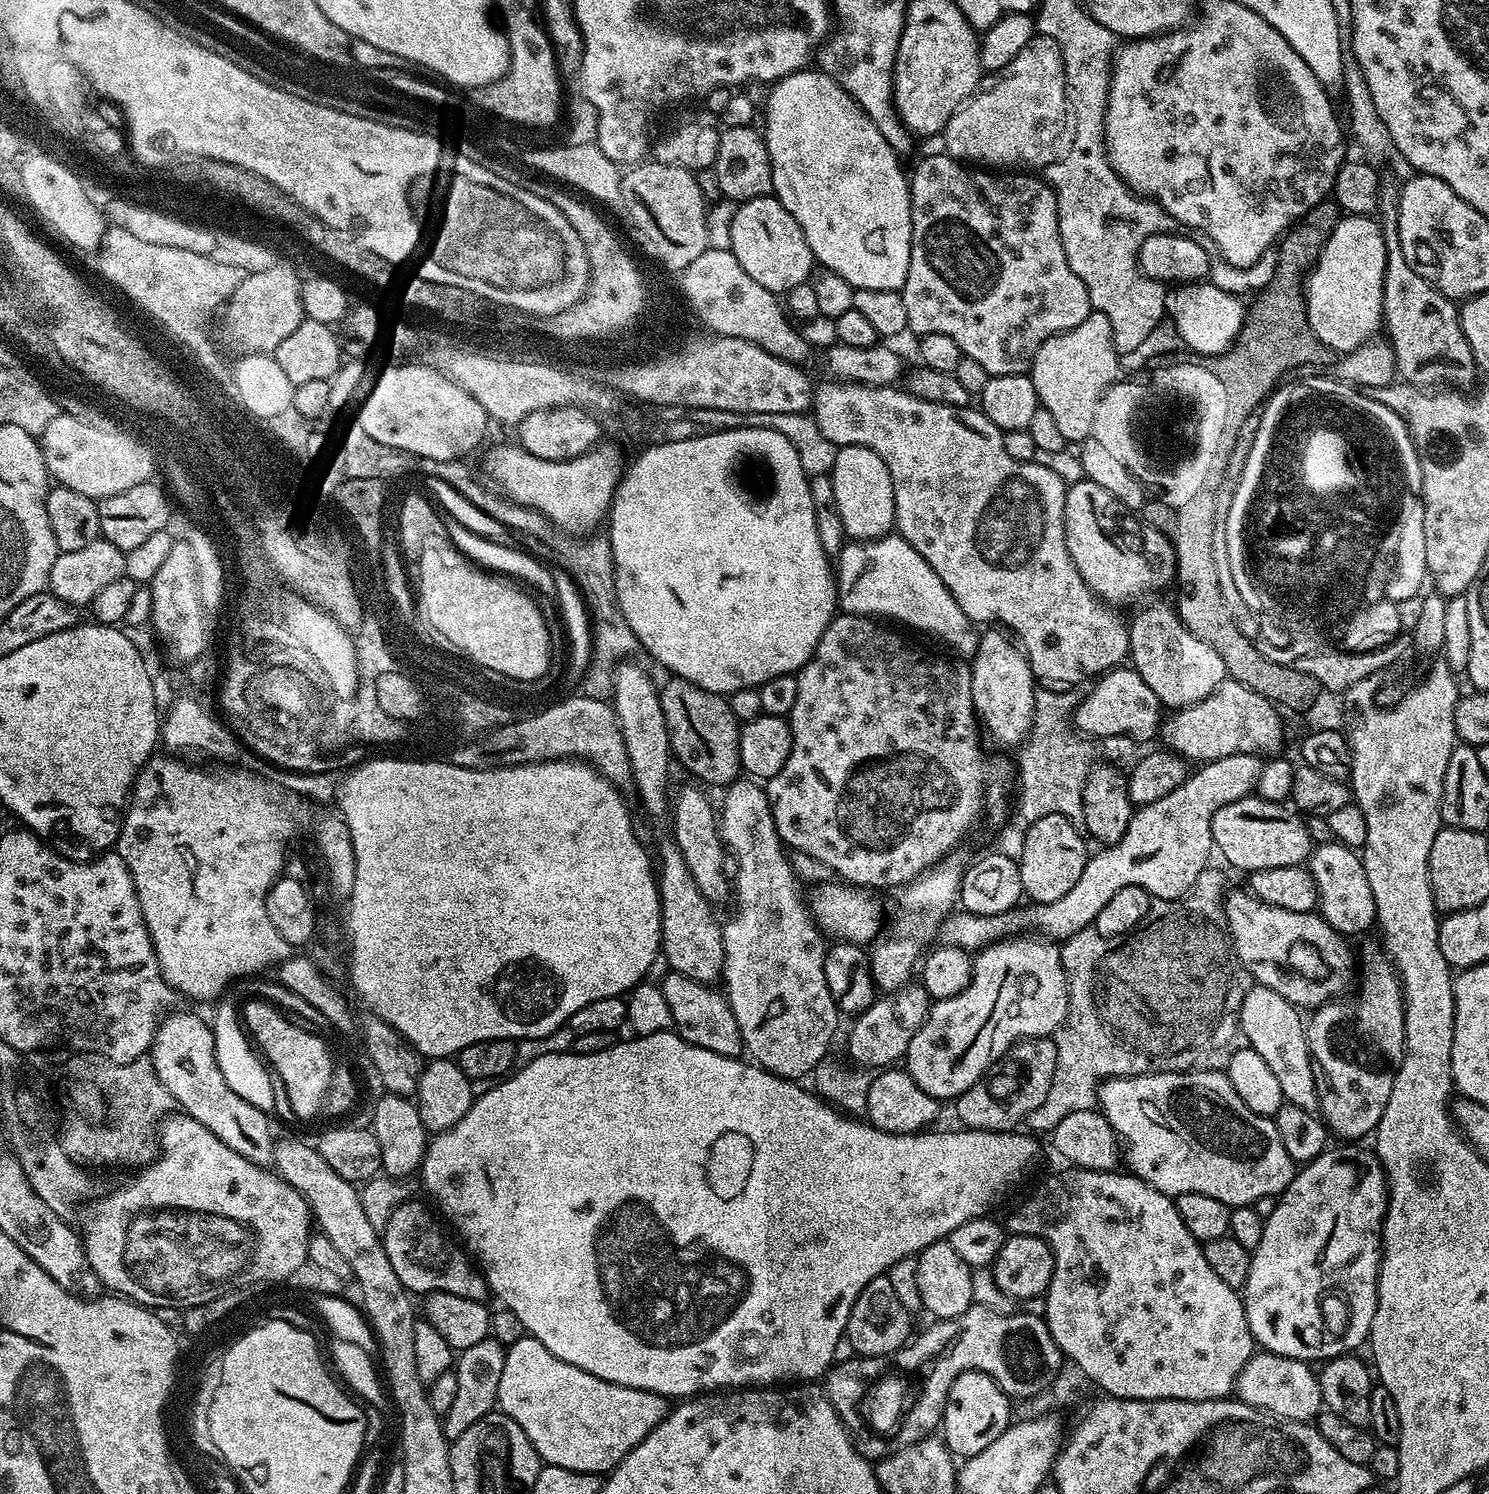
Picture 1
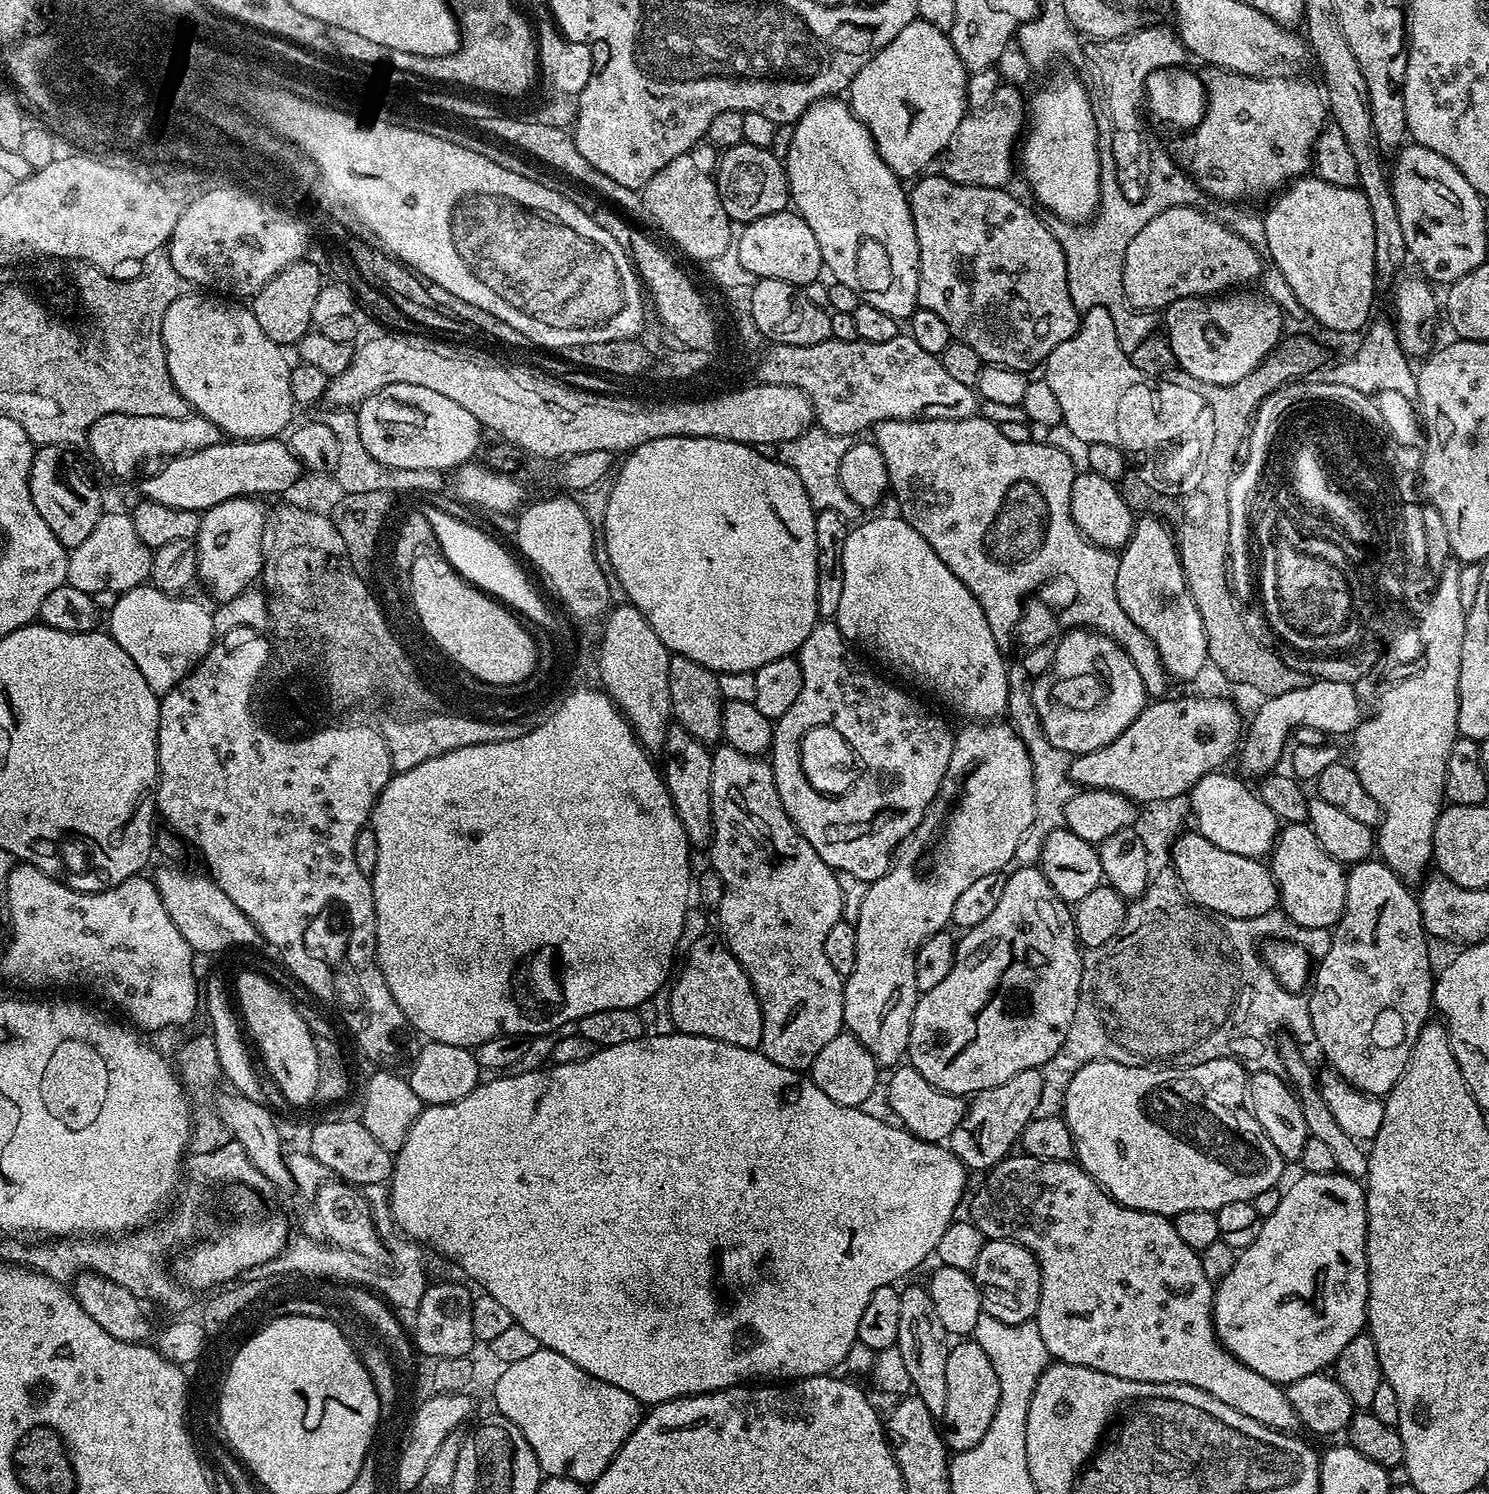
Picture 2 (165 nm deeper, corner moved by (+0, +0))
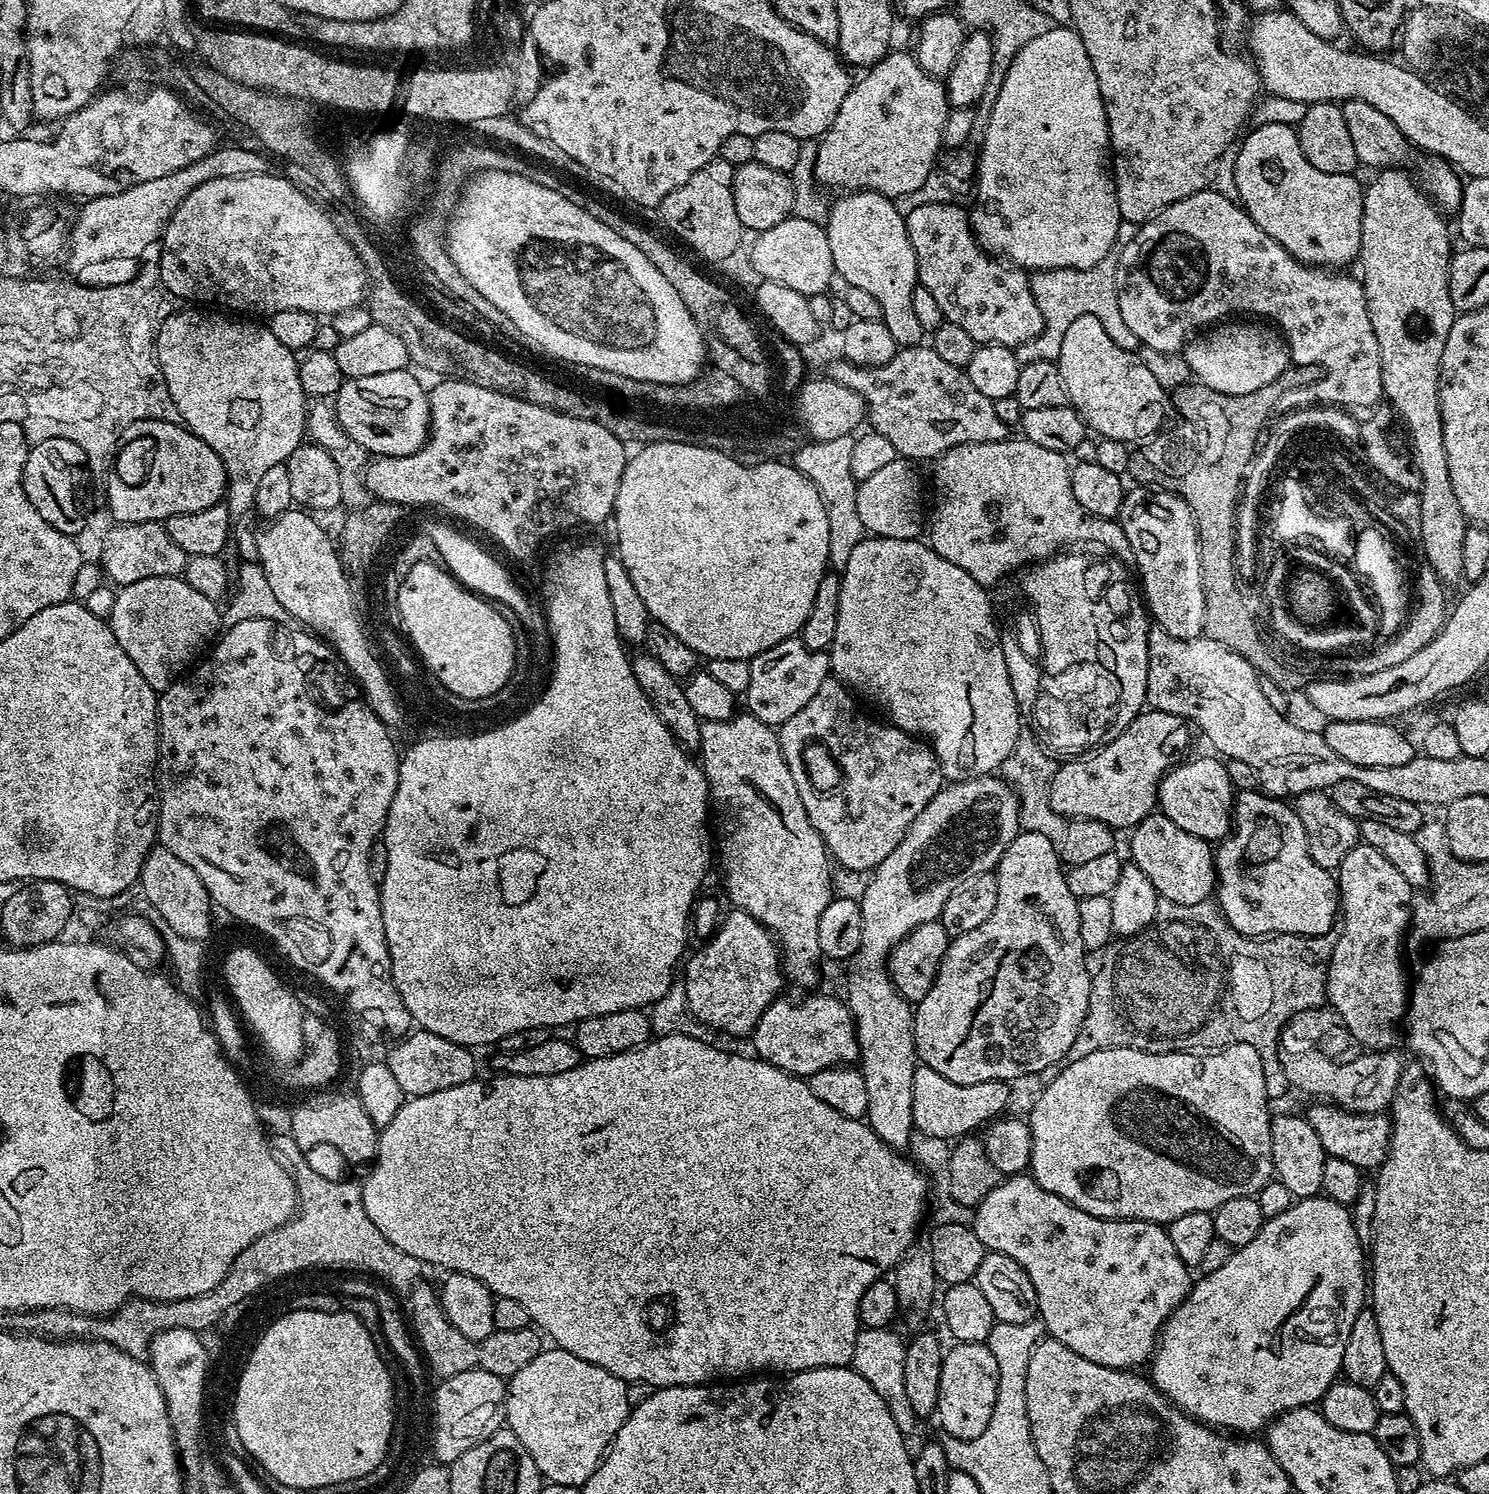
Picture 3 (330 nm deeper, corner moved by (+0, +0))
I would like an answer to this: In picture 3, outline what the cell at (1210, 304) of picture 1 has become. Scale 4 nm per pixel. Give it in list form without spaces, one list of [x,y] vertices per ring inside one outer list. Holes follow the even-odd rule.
[[[1232,322],[1217,323],[1207,330],[1193,335],[1182,349],[1182,355],[1188,364],[1189,373],[1199,383],[1204,384],[1210,390],[1218,390],[1222,394],[1252,394],[1254,390],[1262,390],[1262,386],[1277,380],[1289,368],[1290,357],[1287,339],[1275,327],[1264,322],[1228,323]]]

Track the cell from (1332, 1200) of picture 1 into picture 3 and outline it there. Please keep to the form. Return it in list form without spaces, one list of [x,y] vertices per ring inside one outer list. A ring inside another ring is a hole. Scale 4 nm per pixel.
[[[1323,1194],[1305,1196],[1297,1199],[1290,1210],[1278,1214],[1278,1218],[1265,1220],[1262,1230],[1246,1246],[1233,1251],[1230,1262],[1225,1262],[1220,1269],[1201,1275],[1193,1283],[1191,1290],[1175,1310],[1168,1315],[1164,1327],[1150,1357],[1152,1372],[1150,1379],[1159,1392],[1163,1392],[1177,1408],[1192,1416],[1200,1423],[1217,1430],[1227,1430],[1232,1434],[1256,1434],[1272,1423],[1277,1416],[1295,1408],[1315,1405],[1324,1399],[1326,1390],[1337,1383],[1342,1372],[1342,1354],[1346,1350],[1346,1338],[1350,1338],[1350,1326],[1354,1318],[1366,1307],[1366,1248],[1359,1244],[1355,1234],[1351,1211],[1345,1205],[1328,1199]]]

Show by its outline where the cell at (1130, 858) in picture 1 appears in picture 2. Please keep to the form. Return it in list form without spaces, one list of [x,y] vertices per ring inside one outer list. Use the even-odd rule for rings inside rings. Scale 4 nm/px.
[[[1312,680],[1298,690],[1286,690],[1286,694],[1267,697],[1263,703],[1253,714],[1252,725],[1249,728],[1247,725],[1246,735],[1238,752],[1241,766],[1255,778],[1263,778],[1277,767],[1275,764],[1279,762],[1284,747],[1286,752],[1290,734],[1295,733],[1296,729],[1314,726],[1314,730],[1322,730],[1329,737],[1347,737],[1355,732],[1362,719],[1362,701],[1356,695],[1355,687],[1346,682]]]

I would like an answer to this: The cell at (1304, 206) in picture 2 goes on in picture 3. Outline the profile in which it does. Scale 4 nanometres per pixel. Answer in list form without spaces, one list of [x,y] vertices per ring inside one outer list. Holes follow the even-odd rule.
[[[1270,122],[1256,124],[1253,129],[1252,133],[1249,131],[1239,141],[1240,149],[1238,144],[1234,152],[1236,196],[1248,217],[1258,226],[1262,226],[1262,230],[1266,230],[1270,238],[1274,238],[1292,257],[1303,264],[1311,264],[1314,268],[1340,270],[1348,266],[1344,264],[1350,263],[1351,260],[1353,263],[1360,255],[1364,205],[1364,188],[1356,181],[1357,177],[1325,174],[1323,170],[1318,170],[1318,166],[1310,166],[1310,162],[1306,162],[1302,154],[1302,146],[1298,142],[1293,125]]]

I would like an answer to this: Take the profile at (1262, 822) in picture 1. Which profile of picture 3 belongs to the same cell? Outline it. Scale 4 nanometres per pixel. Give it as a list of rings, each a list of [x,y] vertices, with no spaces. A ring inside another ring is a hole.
[[[1200,756],[1197,760],[1173,766],[1160,783],[1158,808],[1170,818],[1170,822],[1174,822],[1174,826],[1182,826],[1182,830],[1203,840],[1219,842],[1234,824],[1234,789],[1227,773],[1227,763],[1212,756]]]

